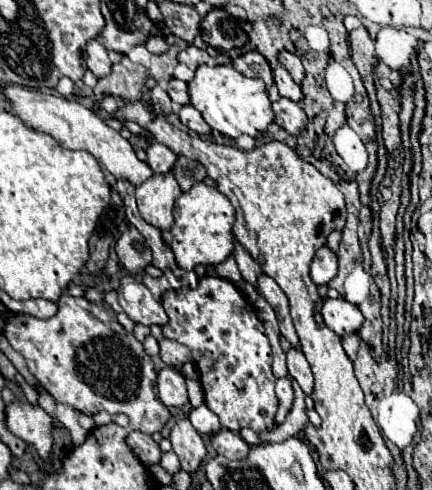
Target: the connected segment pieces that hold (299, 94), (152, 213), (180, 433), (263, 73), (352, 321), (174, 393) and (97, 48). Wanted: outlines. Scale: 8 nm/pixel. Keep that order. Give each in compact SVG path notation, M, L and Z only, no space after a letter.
M281 65L275 67L275 83L277 83L277 89L279 89L281 97L287 97L287 99L291 99L295 103L299 103L305 97L301 87L291 79L291 75Z
M173 173L153 175L137 187L137 207L141 217L157 229L173 227L173 205L181 195L181 189Z
M179 421L179 423L175 423L169 439L173 443L173 451L177 453L177 457L181 461L181 469L187 473L195 473L199 469L203 457L207 455L205 443L203 443L201 435L195 431L195 427L191 423Z
M249 51L249 53L243 53L237 59L233 59L233 67L239 73L243 73L245 77L263 79L267 87L273 85L273 71L271 71L267 59L257 51Z
M327 299L321 307L321 315L325 319L325 325L341 337L357 333L363 325L363 313L359 307L351 305L345 299Z
M165 367L159 371L159 399L167 407L183 407L187 399L185 377L175 367Z
M95 39L89 41L89 45L85 47L85 63L95 77L107 77L111 73L111 61L107 57L107 49Z

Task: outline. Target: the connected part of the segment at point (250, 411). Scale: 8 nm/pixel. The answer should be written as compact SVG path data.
M205 275L197 289L185 287L167 291L161 299L169 323L163 335L191 349L193 361L201 371L205 405L219 417L221 425L239 433L243 427L255 433L273 431L279 399L275 395L275 375L271 373L271 345L257 319L255 309L231 281Z

